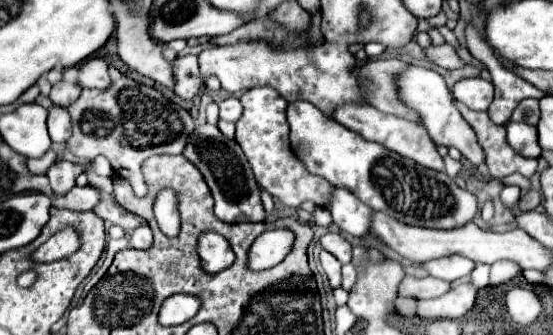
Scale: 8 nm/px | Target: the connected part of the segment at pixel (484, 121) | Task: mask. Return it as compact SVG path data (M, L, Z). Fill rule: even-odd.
M455 101L455 107L475 131L477 141L485 153L485 165L489 169L491 179L501 179L511 173L531 177L537 171L537 159L527 159L509 147L505 139L505 125L493 123L487 111L471 111L459 101Z

